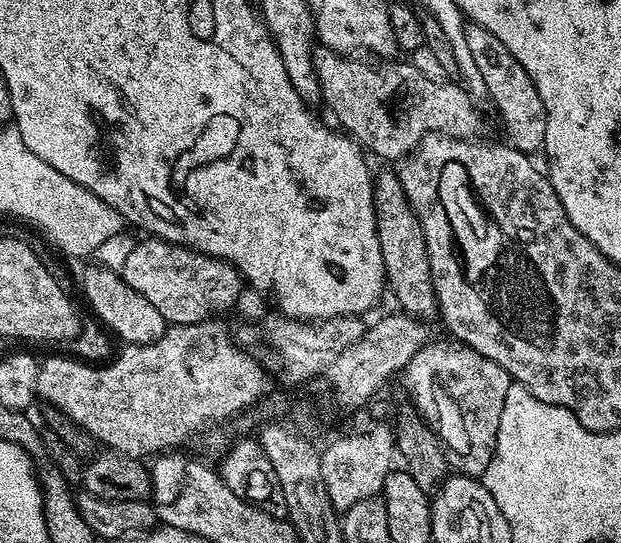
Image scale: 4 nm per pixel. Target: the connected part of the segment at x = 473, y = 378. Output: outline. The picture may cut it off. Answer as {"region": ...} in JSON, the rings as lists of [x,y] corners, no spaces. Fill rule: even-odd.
{"region":[[[453,339],[445,340],[431,340],[430,344],[412,355],[404,370],[406,385],[414,396],[414,408],[422,411],[426,405],[426,377],[438,377],[443,391],[446,392],[447,403],[454,408],[454,414],[447,421],[436,425],[436,432],[445,448],[458,456],[458,461],[462,464],[461,472],[481,478],[488,463],[494,458],[494,448],[500,431],[500,415],[504,411],[504,395],[508,395],[512,379],[508,371],[504,371],[504,367],[492,363],[492,359],[480,355],[475,349]]]}

